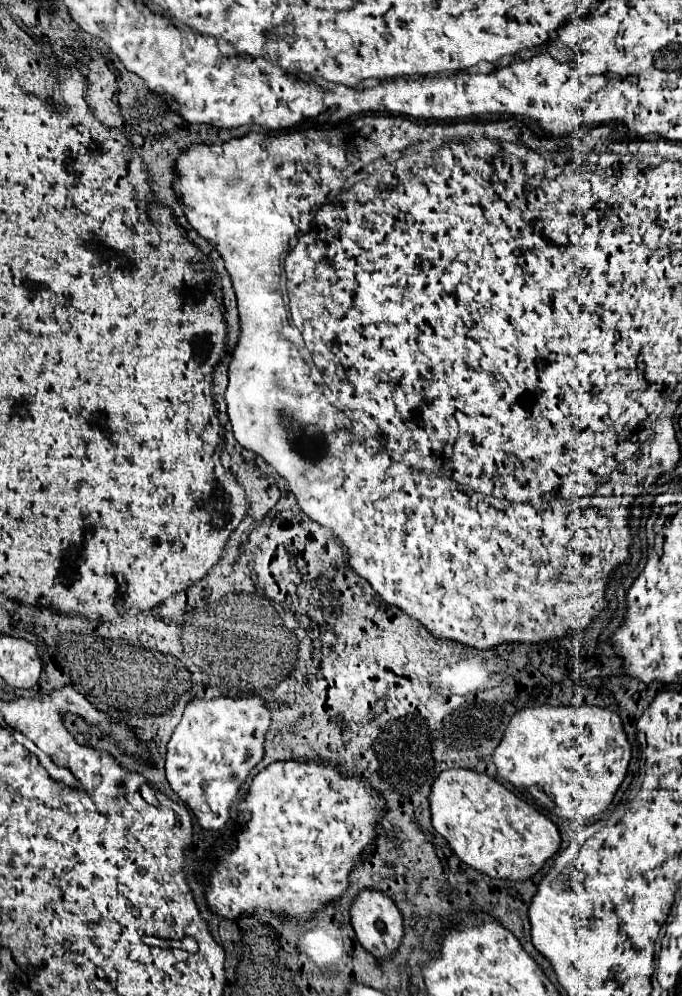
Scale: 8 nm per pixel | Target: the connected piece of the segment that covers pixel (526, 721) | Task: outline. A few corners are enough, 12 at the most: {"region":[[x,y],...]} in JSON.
{"region":[[586,705],[517,711],[499,777],[541,787],[553,813],[611,805],[631,745],[619,715]]}

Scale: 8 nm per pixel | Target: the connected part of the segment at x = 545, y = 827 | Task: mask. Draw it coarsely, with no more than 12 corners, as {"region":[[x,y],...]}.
{"region":[[443,771],[431,823],[499,879],[535,875],[559,829],[499,781]]}

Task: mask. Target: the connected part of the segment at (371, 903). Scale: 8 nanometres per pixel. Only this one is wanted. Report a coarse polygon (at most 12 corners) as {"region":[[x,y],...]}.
{"region":[[361,889],[351,925],[379,959],[395,953],[403,919],[393,899]]}

